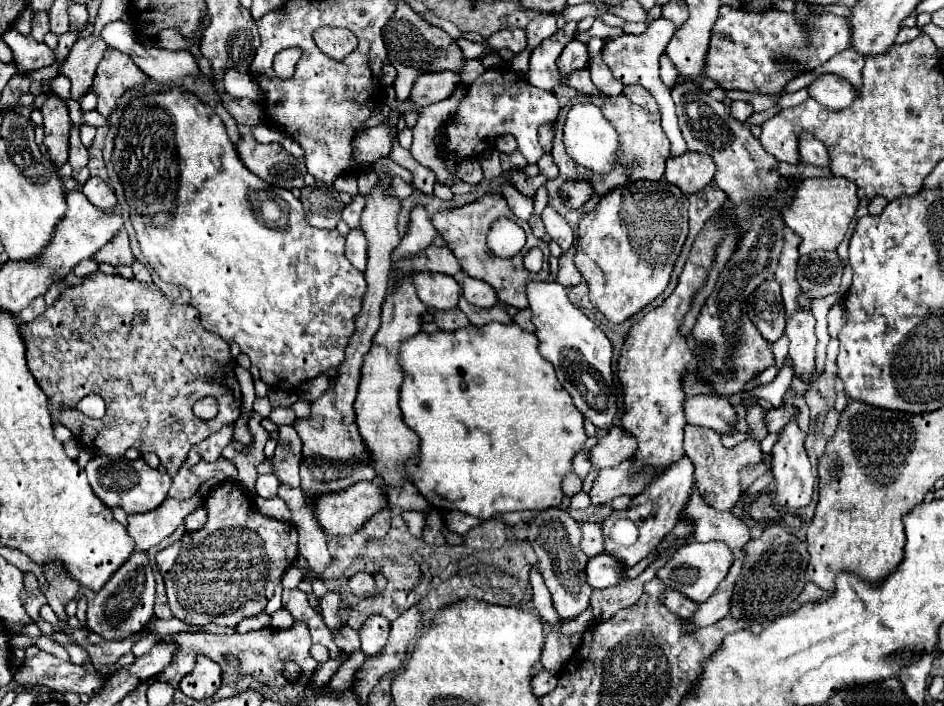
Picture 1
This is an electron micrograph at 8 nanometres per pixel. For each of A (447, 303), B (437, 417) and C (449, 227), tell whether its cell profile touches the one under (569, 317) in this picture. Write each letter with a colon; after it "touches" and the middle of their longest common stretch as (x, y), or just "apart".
A: apart
B: touches (557, 377)
C: touches (526, 288)

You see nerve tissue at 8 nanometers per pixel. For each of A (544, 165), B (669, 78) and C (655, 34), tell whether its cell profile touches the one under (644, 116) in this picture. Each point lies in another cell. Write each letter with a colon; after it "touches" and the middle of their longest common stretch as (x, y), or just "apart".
A: touches (556, 167)
B: apart
C: touches (664, 133)

